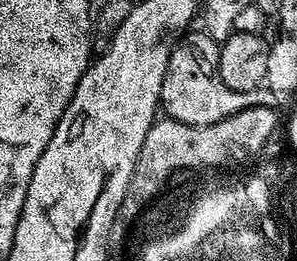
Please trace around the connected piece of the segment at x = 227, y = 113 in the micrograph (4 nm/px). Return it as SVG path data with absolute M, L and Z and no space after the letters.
M192 29L176 44L166 65L166 77L162 77L160 107L163 114L174 121L182 121L191 127L213 127L218 121L230 117L247 107L268 107L268 88L253 91L235 91L222 81L218 61L220 44L203 29Z

